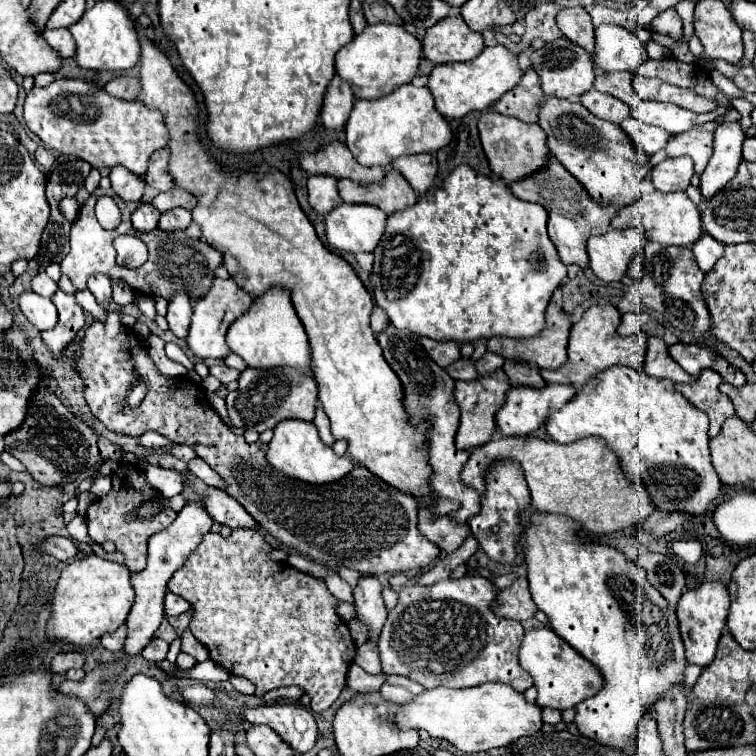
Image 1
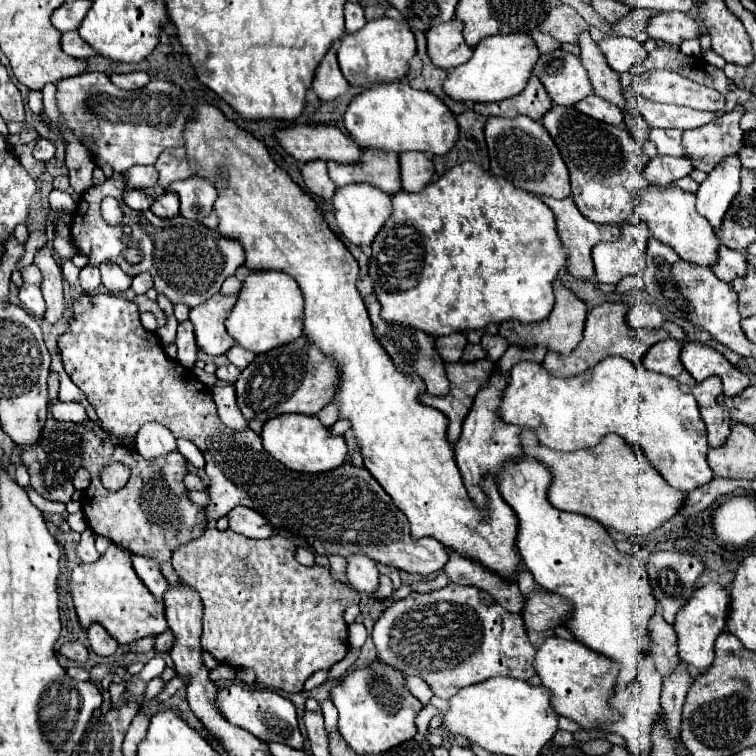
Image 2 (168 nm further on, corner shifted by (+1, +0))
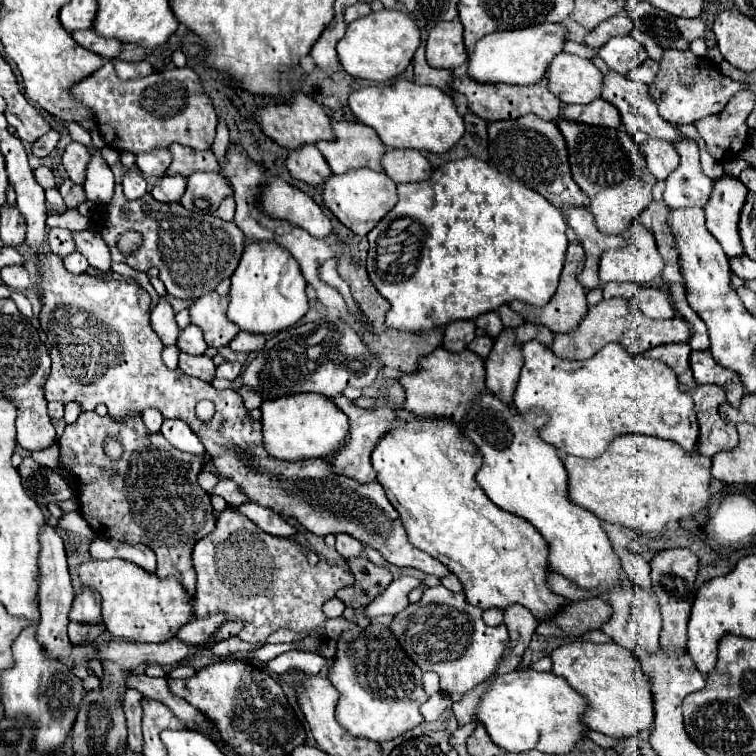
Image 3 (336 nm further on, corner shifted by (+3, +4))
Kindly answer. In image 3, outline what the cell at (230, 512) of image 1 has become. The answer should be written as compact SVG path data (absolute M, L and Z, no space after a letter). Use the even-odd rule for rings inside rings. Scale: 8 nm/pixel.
M245 503L237 507L245 517L249 517L253 523L257 523L265 533L275 537L293 537L297 533L295 527L291 527L277 511L257 505L257 503Z

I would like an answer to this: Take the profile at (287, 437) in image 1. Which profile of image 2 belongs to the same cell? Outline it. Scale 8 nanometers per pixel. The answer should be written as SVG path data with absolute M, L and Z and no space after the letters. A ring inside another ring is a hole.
M283 415L283 419L271 419L271 423L263 425L261 437L265 451L273 459L279 459L287 469L301 473L325 473L337 469L347 457L347 445L343 437L333 437L329 429L325 429L319 419L311 415Z

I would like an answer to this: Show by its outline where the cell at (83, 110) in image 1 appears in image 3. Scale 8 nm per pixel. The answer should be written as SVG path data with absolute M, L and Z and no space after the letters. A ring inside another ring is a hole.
M107 61L99 71L79 81L73 87L73 95L93 109L103 139L117 151L139 153L169 147L171 143L181 143L193 149L211 149L217 113L199 75L189 67L165 71L133 81L121 81L115 75L113 63Z

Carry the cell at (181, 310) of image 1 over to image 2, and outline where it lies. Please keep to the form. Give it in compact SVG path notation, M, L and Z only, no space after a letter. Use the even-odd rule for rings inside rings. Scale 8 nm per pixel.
M189 319L179 323L177 329L177 341L175 341L179 355L177 361L185 367L185 369L193 369L195 359L197 359L197 343L195 343L195 335L193 335L193 325Z

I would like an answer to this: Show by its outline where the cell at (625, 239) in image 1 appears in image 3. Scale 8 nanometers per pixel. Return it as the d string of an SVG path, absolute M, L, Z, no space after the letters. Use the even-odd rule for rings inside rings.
M641 223L629 227L629 245L623 249L609 249L601 257L599 277L601 283L631 281L645 285L663 273L663 259L657 251L653 233Z

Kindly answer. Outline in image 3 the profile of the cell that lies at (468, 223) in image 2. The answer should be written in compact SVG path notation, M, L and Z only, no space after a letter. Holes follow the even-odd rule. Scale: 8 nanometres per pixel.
M465 157L459 161L445 163L443 167L435 169L427 181L419 183L401 183L397 187L399 191L399 201L397 205L369 231L369 257L367 257L367 271L371 283L377 287L377 291L391 303L391 309L387 313L387 325L393 329L403 329L403 331L423 331L423 329L433 329L433 327L443 327L451 321L457 319L475 319L481 313L495 311L503 303L511 303L513 299L521 299L531 305L545 305L553 297L553 291L557 289L559 273L563 269L565 261L565 251L567 251L567 235L565 235L565 219L557 207L553 207L549 201L545 201L543 195L537 191L525 187L523 183L513 181L509 175L499 173L497 169L489 167L485 161L477 157ZM427 235L435 235L433 239L427 241Z

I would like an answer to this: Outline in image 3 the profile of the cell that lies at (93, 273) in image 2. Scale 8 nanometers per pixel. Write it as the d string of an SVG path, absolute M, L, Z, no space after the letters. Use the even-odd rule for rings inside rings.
M77 251L69 253L67 257L63 257L63 265L65 265L71 273L85 273L87 267L89 267L87 259L85 259L81 253L77 253Z

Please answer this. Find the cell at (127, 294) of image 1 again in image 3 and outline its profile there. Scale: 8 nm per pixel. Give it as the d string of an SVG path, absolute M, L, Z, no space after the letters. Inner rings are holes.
M89 229L89 231L75 231L75 233L73 233L73 241L75 241L77 251L87 257L89 265L101 269L103 273L107 273L107 271L111 269L109 247L105 245L103 237L101 237L95 229Z

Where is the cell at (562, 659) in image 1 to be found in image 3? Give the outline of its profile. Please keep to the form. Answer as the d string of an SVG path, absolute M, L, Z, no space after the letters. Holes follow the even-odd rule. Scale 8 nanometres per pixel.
M575 641L553 651L553 673L569 681L569 685L587 697L589 711L585 723L603 735L623 739L639 737L643 731L651 731L655 721L653 693L649 677L641 667L641 661L633 657L625 647L617 643L589 643Z

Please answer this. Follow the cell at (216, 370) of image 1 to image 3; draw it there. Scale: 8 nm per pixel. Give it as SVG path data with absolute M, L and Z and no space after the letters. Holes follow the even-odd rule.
M225 361L223 365L219 365L217 367L217 377L219 379L237 379L239 375L241 375L241 371L243 371L243 365L241 363L231 363L231 361Z

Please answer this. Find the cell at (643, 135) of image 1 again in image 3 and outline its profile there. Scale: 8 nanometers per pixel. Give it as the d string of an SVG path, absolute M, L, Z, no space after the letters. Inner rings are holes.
M683 141L675 147L681 157L681 163L667 179L667 189L663 193L665 203L673 209L705 207L715 181L709 179L701 169L699 147L695 141Z

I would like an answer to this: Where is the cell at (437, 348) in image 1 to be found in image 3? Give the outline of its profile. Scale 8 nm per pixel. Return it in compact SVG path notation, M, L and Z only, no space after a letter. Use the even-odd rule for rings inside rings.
M453 321L445 327L443 347L451 353L459 353L473 339L475 339L475 321Z

